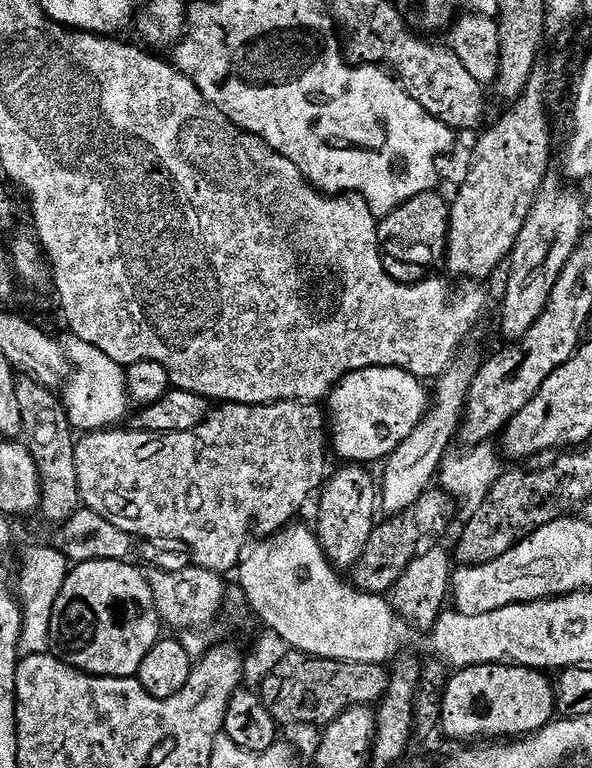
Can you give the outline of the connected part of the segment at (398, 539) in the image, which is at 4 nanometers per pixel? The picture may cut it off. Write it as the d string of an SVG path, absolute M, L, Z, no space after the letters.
M433 486L425 491L413 502L405 512L391 515L377 523L375 530L371 532L370 540L366 544L362 558L351 569L350 580L357 591L385 595L397 584L401 577L404 559L402 560L402 546L408 542L407 534L414 528L415 532L422 536L436 536L444 533L449 524L450 516L458 510L457 501L447 490Z

